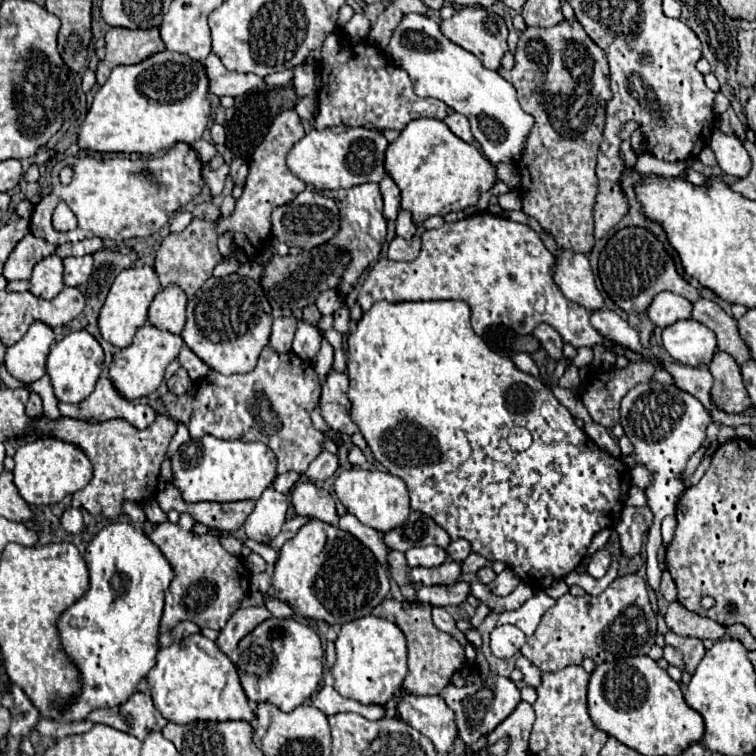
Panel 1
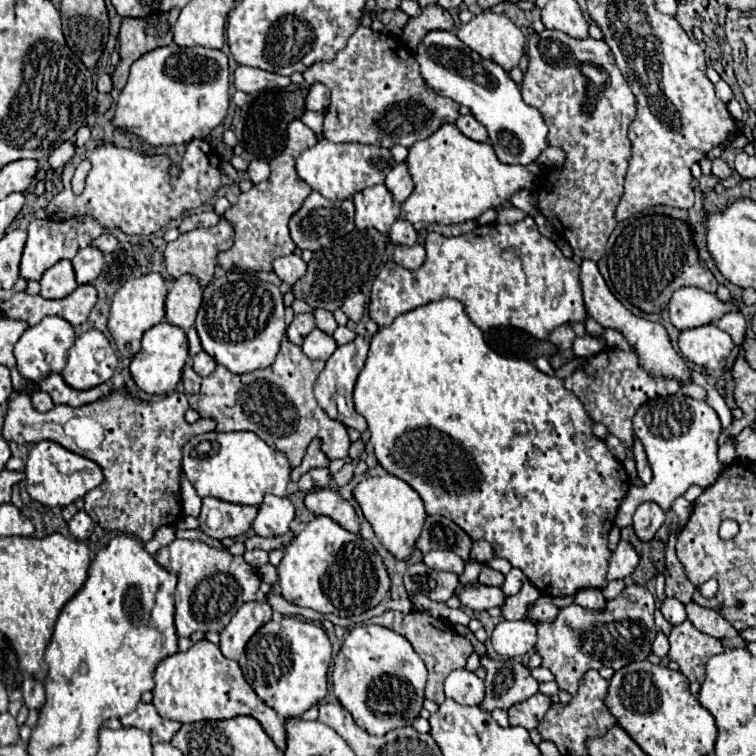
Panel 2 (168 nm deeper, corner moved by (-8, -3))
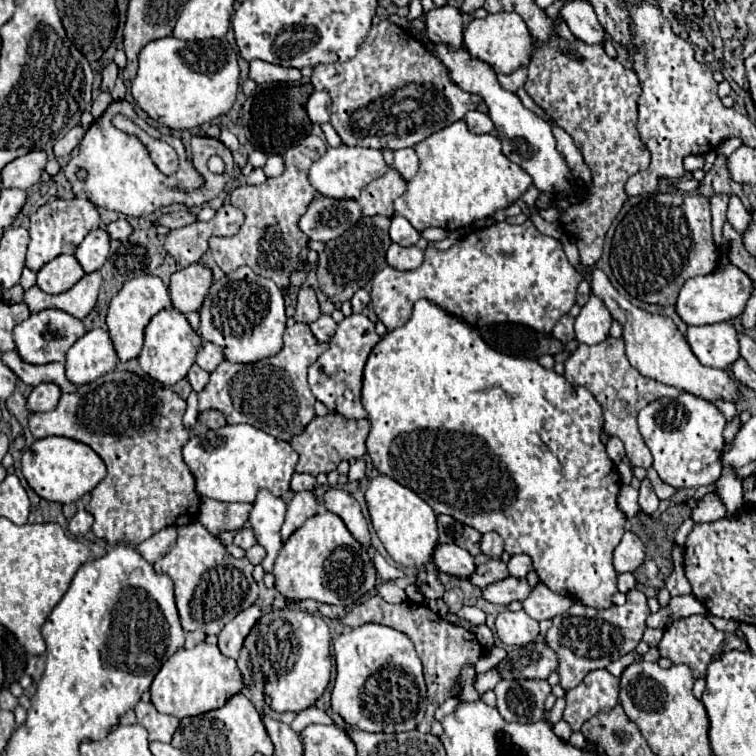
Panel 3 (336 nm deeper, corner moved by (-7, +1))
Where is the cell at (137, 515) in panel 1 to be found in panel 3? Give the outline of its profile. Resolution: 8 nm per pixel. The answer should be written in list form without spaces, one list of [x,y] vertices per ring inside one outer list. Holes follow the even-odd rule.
[[[167,526],[163,530],[159,530],[157,534],[153,534],[149,540],[141,542],[137,546],[139,554],[147,560],[147,562],[155,562],[159,560],[163,554],[167,554],[167,550],[171,550],[171,546],[175,546],[177,540],[177,528],[175,526]]]

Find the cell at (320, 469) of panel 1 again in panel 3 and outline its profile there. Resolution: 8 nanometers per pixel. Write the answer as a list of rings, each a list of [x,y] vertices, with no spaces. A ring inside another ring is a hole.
[[[293,474],[291,480],[291,490],[293,492],[303,492],[303,490],[313,490],[317,486],[317,480],[313,474]]]

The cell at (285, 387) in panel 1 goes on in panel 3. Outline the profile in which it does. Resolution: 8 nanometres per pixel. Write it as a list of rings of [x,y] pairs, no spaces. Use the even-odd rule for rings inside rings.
[[[295,324],[283,334],[283,348],[277,356],[265,358],[255,364],[233,364],[223,360],[209,378],[209,384],[199,392],[199,412],[215,408],[225,414],[227,424],[251,424],[273,438],[289,442],[293,436],[299,436],[305,426],[315,418],[315,396],[307,384],[307,368],[319,358],[319,354],[327,348],[327,344],[317,344],[307,324]]]

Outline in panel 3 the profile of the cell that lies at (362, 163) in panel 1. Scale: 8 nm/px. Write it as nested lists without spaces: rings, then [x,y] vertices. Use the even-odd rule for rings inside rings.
[[[341,144],[339,148],[329,146],[327,152],[311,164],[309,182],[323,196],[329,196],[329,198],[357,198],[361,188],[367,182],[371,182],[375,178],[381,178],[383,174],[387,174],[387,170],[389,170],[389,166],[385,164],[381,150]]]

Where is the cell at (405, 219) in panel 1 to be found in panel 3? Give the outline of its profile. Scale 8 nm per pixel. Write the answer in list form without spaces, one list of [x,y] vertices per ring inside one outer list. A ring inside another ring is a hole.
[[[393,216],[391,218],[389,236],[391,236],[393,242],[397,242],[401,246],[413,246],[421,238],[421,234],[403,216]]]

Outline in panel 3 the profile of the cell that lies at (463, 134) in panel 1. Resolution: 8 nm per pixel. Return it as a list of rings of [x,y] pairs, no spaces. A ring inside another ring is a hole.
[[[469,110],[463,120],[467,122],[469,132],[473,132],[473,134],[489,134],[495,128],[491,118],[479,110]]]

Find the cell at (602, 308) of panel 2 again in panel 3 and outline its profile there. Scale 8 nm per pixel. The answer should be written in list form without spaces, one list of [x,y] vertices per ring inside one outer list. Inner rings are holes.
[[[591,268],[591,292],[599,300],[603,300],[605,308],[611,312],[611,318],[623,326],[623,340],[625,340],[625,348],[627,348],[627,358],[629,358],[631,366],[635,370],[639,370],[645,378],[657,380],[657,382],[667,384],[667,386],[675,386],[683,392],[707,398],[711,402],[715,398],[723,398],[723,400],[731,400],[731,402],[737,400],[737,396],[739,396],[737,384],[729,378],[729,374],[725,370],[703,366],[697,360],[697,356],[691,352],[687,340],[677,330],[677,326],[673,324],[671,318],[667,318],[663,314],[651,314],[651,312],[645,312],[645,310],[633,306],[627,298],[623,298],[611,286],[609,278],[599,268]]]

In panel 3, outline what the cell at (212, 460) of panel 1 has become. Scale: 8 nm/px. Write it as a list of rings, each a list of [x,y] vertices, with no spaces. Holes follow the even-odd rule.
[[[227,424],[223,428],[191,436],[183,448],[183,460],[195,476],[197,494],[221,502],[253,502],[261,488],[275,496],[283,496],[289,492],[289,482],[297,466],[297,454],[287,442],[247,424]]]

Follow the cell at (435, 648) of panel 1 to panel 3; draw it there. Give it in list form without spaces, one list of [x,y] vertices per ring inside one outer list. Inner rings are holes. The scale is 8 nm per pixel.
[[[371,596],[365,604],[355,606],[341,622],[351,628],[357,628],[367,622],[375,622],[375,624],[395,628],[413,640],[415,650],[419,658],[423,660],[425,682],[427,682],[427,716],[425,716],[425,722],[419,726],[421,732],[429,732],[433,722],[433,712],[437,710],[437,706],[441,706],[449,696],[455,696],[453,680],[455,676],[459,676],[461,668],[465,664],[475,664],[483,656],[483,648],[479,646],[477,638],[471,632],[467,632],[463,626],[455,626],[447,620],[441,620],[425,604],[417,604],[411,600],[405,600],[401,604],[387,604],[379,596]]]

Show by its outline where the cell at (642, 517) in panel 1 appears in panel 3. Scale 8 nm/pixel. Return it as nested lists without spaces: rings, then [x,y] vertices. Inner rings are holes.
[[[647,478],[641,482],[641,488],[639,488],[639,508],[643,514],[649,514],[649,516],[653,512],[657,512],[657,508],[659,508],[659,498],[655,496],[653,486]]]

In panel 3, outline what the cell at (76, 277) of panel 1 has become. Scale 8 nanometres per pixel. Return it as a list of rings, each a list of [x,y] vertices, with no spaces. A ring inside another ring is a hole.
[[[97,228],[93,232],[89,232],[85,236],[85,240],[81,242],[81,246],[75,252],[75,258],[79,260],[81,268],[85,270],[85,274],[99,270],[109,254],[109,238],[107,232]]]

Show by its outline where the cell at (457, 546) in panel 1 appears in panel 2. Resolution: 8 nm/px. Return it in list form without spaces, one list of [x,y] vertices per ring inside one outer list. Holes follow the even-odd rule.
[[[478,540],[478,542],[474,542],[472,552],[470,552],[470,558],[472,558],[472,560],[482,562],[482,564],[488,564],[494,556],[496,556],[496,554],[494,554],[490,542],[486,542],[486,540]]]

